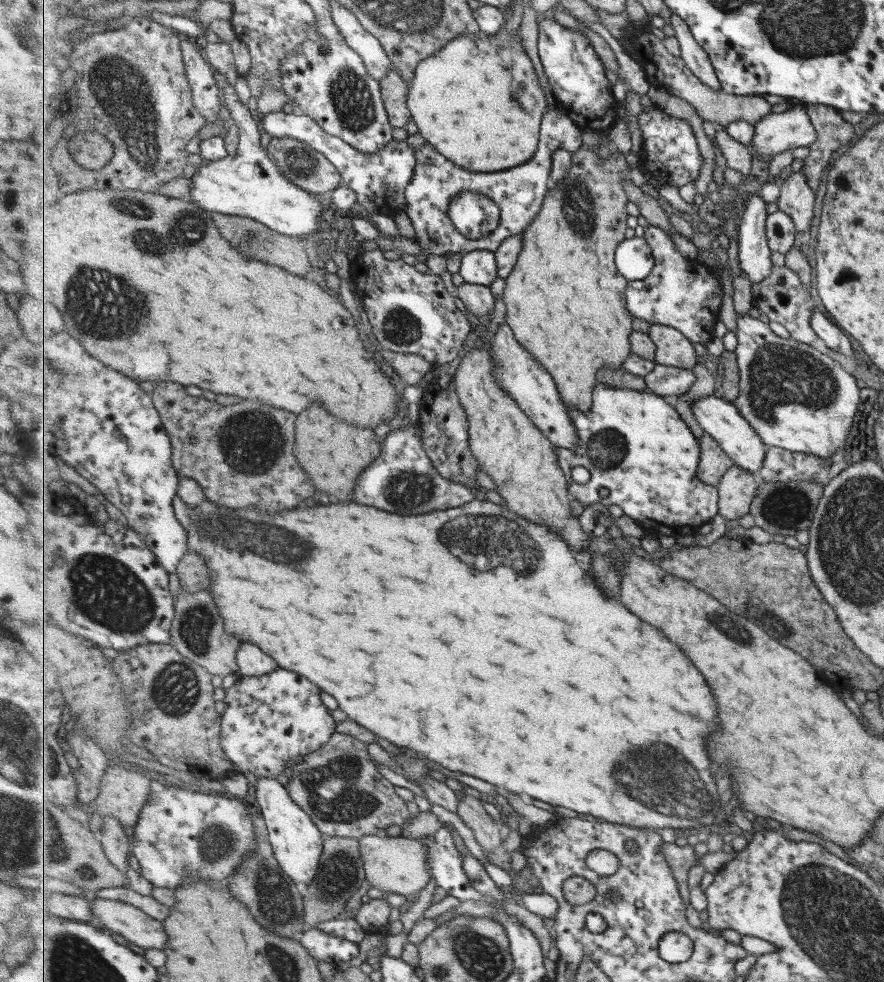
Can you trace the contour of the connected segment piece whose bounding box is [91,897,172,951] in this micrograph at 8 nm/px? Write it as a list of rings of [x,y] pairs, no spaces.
[[[91,897],[92,911],[102,929],[121,935],[137,947],[167,950],[172,941],[163,921],[151,918],[143,910],[123,901]]]

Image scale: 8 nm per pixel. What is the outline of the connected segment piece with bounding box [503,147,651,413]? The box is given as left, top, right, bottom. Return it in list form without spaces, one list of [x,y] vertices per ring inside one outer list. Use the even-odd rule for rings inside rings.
[[[581,147],[579,150],[574,150],[572,153],[572,167],[568,172],[568,175],[558,182],[557,188],[551,187],[548,192],[549,198],[545,198],[545,206],[543,206],[543,212],[540,212],[536,216],[536,220],[524,230],[523,235],[523,251],[519,255],[517,268],[512,270],[512,273],[505,279],[506,286],[504,288],[503,301],[506,306],[505,320],[509,326],[513,326],[515,334],[517,334],[517,340],[529,350],[535,354],[535,358],[547,366],[547,370],[553,374],[553,378],[557,378],[557,386],[561,390],[561,396],[564,402],[571,408],[589,413],[594,404],[594,390],[597,382],[597,372],[599,370],[591,370],[593,362],[595,366],[621,366],[625,364],[625,360],[628,360],[632,353],[632,334],[634,331],[634,316],[627,310],[626,290],[628,289],[630,280],[625,278],[624,274],[621,274],[615,266],[615,250],[617,246],[625,240],[625,234],[627,234],[627,220],[629,220],[630,212],[628,211],[628,202],[630,201],[629,195],[626,191],[625,178],[630,178],[633,184],[637,186],[645,186],[651,180],[651,176],[648,172],[638,166],[631,168],[625,153],[617,149],[612,149],[607,152],[607,155],[603,155],[603,152],[594,151],[591,148]]]

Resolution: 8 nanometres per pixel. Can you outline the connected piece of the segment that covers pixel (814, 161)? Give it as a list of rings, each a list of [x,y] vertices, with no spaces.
[[[807,105],[805,112],[817,132],[817,140],[806,146],[809,152],[803,159],[801,173],[805,175],[808,186],[815,190],[823,170],[828,167],[829,156],[853,138],[853,128],[833,107]]]

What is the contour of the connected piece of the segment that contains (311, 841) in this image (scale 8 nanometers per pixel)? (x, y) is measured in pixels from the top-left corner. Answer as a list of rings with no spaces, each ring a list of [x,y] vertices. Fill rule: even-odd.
[[[257,778],[256,807],[266,818],[270,843],[283,870],[295,881],[308,885],[318,875],[323,856],[323,839],[315,819],[293,800],[288,787],[274,778]]]

